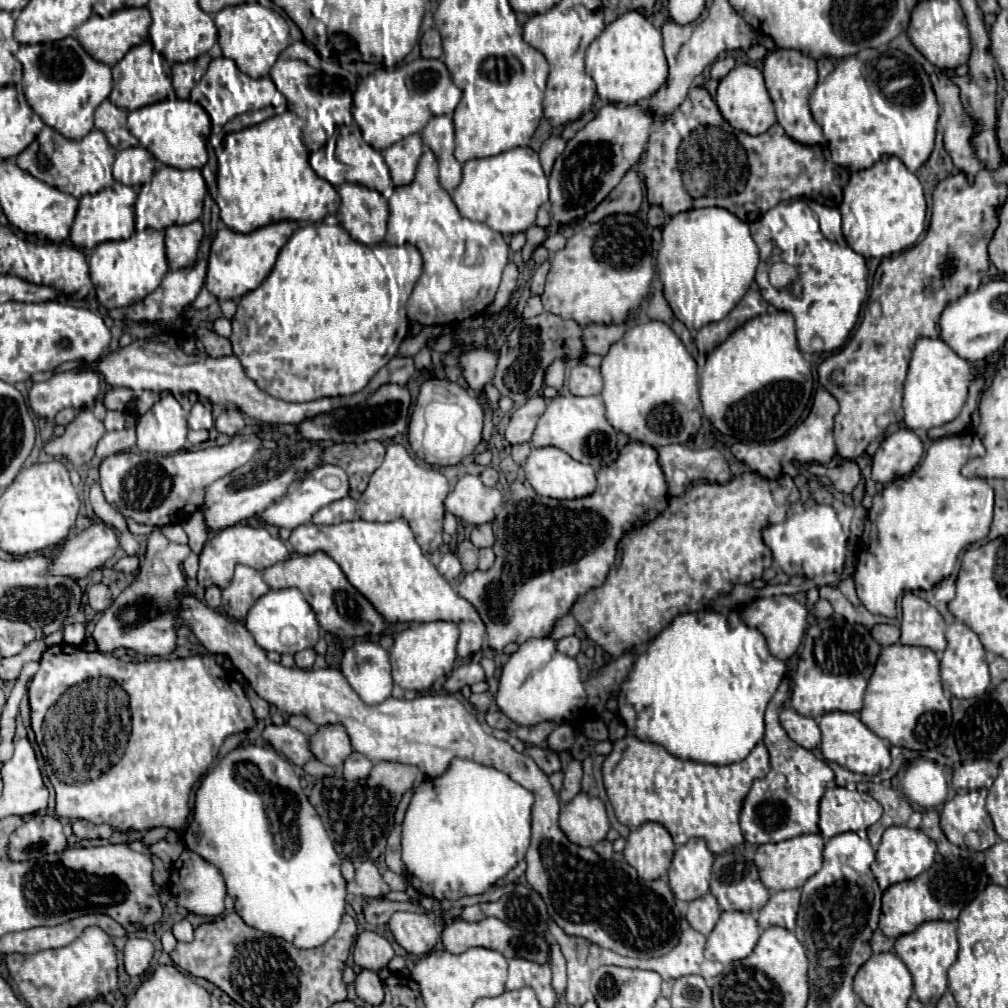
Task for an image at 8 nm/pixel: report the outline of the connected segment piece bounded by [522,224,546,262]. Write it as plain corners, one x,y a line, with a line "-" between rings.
535,224
532,225
526,231
526,243
524,248
522,248
522,260
524,260
524,262
528,262
528,260
532,258
532,254
534,254
534,250
536,250
536,248
538,248
545,239
546,230
536,226

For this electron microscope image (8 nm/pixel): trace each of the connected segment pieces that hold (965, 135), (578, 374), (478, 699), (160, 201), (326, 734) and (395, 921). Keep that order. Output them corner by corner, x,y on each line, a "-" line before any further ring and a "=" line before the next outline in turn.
932,74
930,80
940,102
938,124
944,130
944,148
952,156
956,170
962,172
972,184
978,170
982,168
980,162
974,158
974,150
970,146
970,136
974,132
972,120
962,110
958,86
946,74
=
580,362
570,370
568,388
574,396
594,396
602,390
602,376
600,370
=
482,692
482,694
472,694
470,702
472,702
472,706
474,706
476,710
488,710
492,698
494,698
494,696
492,696
490,692
=
158,166
152,182
140,190
138,200
134,204
134,208
136,208
135,229
136,231
147,228
166,230
174,224
188,224
188,222
200,220
204,196
206,196
206,182
204,182
200,170
196,170
196,168
194,170
178,170
172,166
=
324,724
310,736
312,756
326,766
342,766
352,752
348,732
340,724
=
396,912
392,914
388,926
396,942
416,956
428,954
440,938
434,920
424,912

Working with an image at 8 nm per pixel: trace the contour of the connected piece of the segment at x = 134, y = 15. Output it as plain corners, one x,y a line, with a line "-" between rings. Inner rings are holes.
122,8
108,18
92,14
84,24
80,24
76,28
74,38
84,46
84,50
88,50
88,54
92,54
92,58
96,58
98,62
104,62
108,66
114,66
116,62
120,62
120,58
124,58
124,54
132,46
136,46
148,38
150,22
152,20
150,20
150,14
146,8

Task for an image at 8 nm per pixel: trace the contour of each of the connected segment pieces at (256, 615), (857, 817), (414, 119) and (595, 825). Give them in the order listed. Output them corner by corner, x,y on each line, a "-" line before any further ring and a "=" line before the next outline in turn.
298,588
270,590
268,594
264,594
264,598
258,598
248,610
244,626
250,630
260,648
264,648
266,652
274,650
278,654
294,654
304,648
312,648
318,642
320,630
312,606
306,602
304,594
=
828,788
820,800
820,834
828,840
842,832
868,830
882,816
882,806
868,793
=
418,58
406,66
382,67
364,78
352,97
352,116
360,126
364,140
374,150
384,152
394,142
420,132
432,116
452,116
460,98
460,88
452,84
442,60
=
580,792
576,798
572,798
572,802
568,802
560,814
562,832
578,846
596,846
610,830
604,802
588,796
586,792

